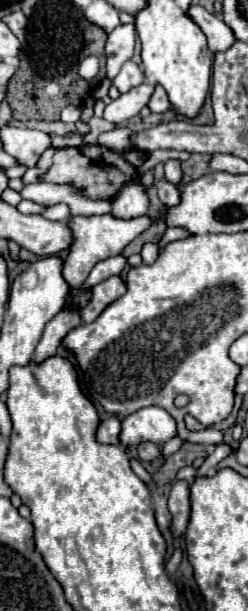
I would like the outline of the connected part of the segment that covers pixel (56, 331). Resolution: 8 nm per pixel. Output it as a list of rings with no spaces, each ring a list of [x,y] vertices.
[[[62,309],[44,329],[42,333],[42,339],[40,343],[36,345],[36,351],[34,351],[34,363],[42,363],[46,361],[46,357],[52,357],[56,355],[56,349],[60,347],[60,341],[64,339],[64,335],[68,331],[72,331],[74,327],[80,325],[80,317],[78,313],[68,313],[66,309]]]

